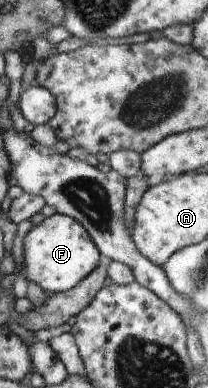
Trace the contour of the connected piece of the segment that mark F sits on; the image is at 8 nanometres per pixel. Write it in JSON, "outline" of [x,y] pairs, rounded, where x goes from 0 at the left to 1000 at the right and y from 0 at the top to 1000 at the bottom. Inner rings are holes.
{"outline":[[[264,549],[159,582],[115,611],[115,706],[130,724],[173,729],[212,753],[274,755],[346,747],[447,696],[481,673],[462,639],[418,590],[346,559]]]}

